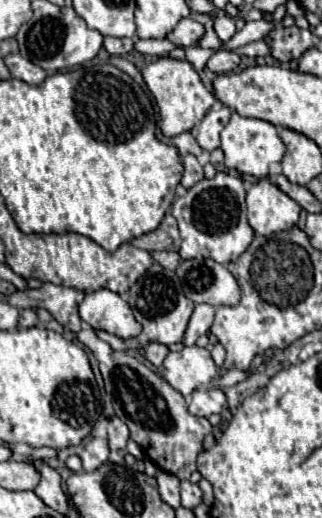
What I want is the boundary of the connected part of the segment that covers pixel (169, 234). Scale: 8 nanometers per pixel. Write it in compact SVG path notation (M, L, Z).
M165 213L161 225L151 231L151 233L145 233L137 239L131 241L133 247L139 247L143 251L179 251L181 247L181 237L179 237L179 231L177 231L177 221L171 213Z

